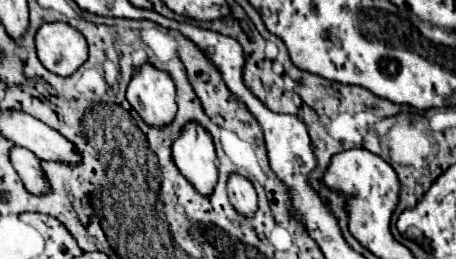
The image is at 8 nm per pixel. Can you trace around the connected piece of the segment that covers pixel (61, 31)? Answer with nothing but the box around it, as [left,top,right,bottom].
[36,22,88,76]

